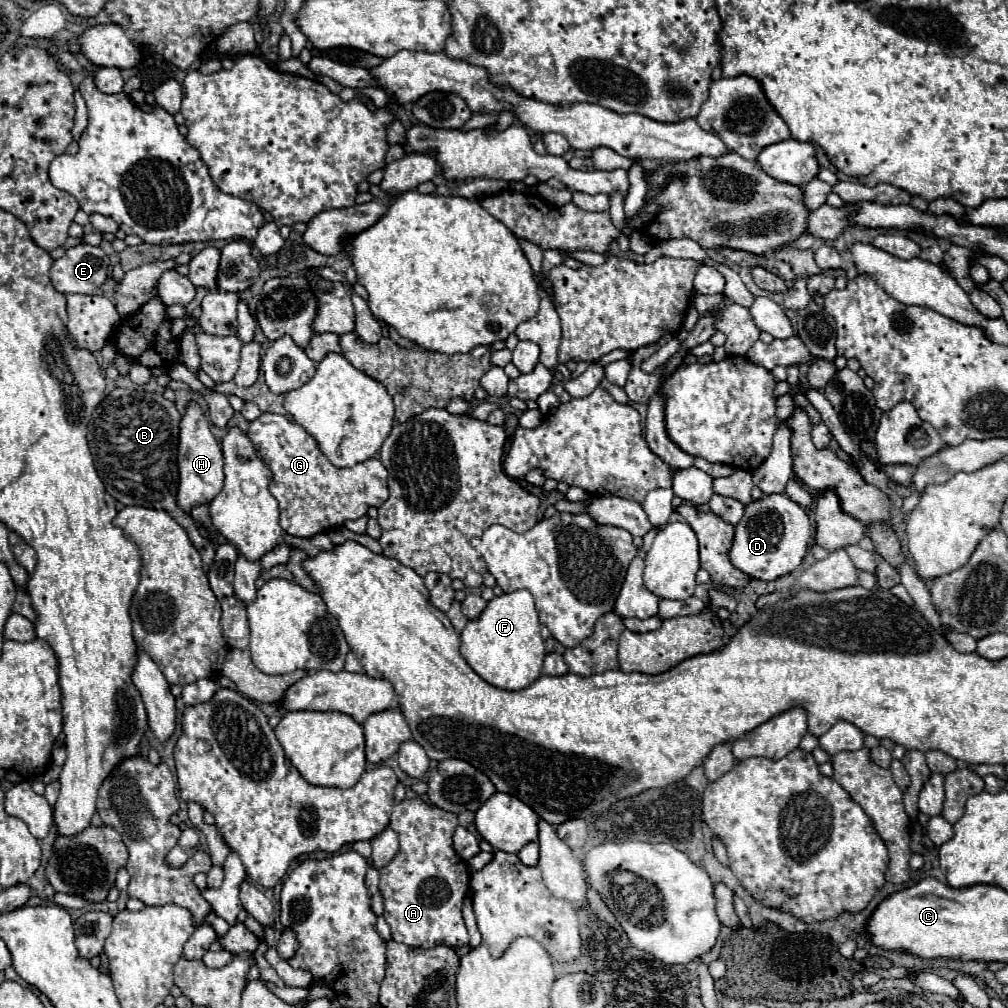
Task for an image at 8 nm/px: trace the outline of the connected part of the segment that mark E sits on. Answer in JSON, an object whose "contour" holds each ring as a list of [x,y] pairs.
{"contour":[[[81,243],[67,249],[51,267],[51,279],[61,293],[95,293],[109,277],[111,261],[101,247]]]}

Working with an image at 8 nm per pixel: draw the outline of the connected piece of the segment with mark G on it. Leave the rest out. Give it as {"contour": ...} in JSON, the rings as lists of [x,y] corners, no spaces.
{"contour":[[[263,413],[249,423],[247,435],[257,447],[259,457],[271,467],[271,495],[279,501],[281,527],[295,537],[313,537],[349,519],[359,519],[369,507],[379,507],[387,501],[387,469],[379,459],[367,459],[351,469],[339,469],[319,449],[317,441],[295,421],[285,415]]]}

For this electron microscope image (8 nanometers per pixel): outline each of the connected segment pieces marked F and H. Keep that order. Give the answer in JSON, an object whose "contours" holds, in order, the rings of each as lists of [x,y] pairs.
{"contours":[[[[525,589],[503,593],[491,599],[479,619],[469,621],[461,631],[461,655],[487,683],[507,691],[521,691],[541,677],[545,643],[539,631],[541,623],[531,593]]],[[[189,401],[185,415],[179,423],[179,493],[177,501],[185,511],[195,507],[197,503],[209,503],[223,487],[223,453],[221,445],[211,433],[209,419],[197,401]]]]}

